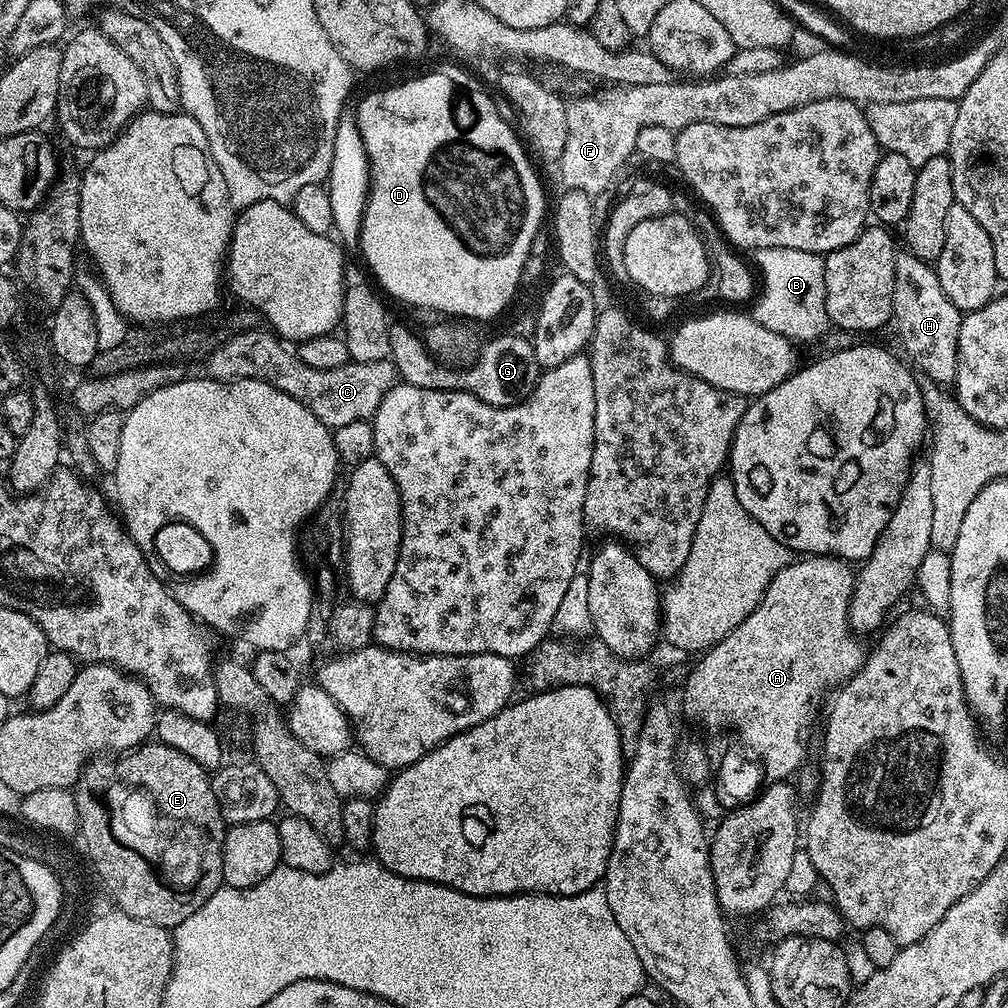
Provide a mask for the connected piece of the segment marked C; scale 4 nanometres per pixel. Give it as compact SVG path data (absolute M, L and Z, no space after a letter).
M253 330L250 332L239 332L234 338L230 338L220 348L208 353L203 361L203 375L209 380L261 380L270 386L274 386L282 394L290 394L292 400L296 400L300 407L308 411L308 415L316 417L325 429L333 430L338 427L347 426L350 422L359 420L371 421L375 416L382 398L397 383L398 373L391 359L379 360L378 362L366 362L357 364L350 362L346 366L338 366L338 370L314 370L306 362L302 362L295 351L292 352L287 343L281 337L271 331L260 332Z

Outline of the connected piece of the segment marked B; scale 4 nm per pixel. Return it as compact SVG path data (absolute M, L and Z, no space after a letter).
M782 246L755 249L754 256L754 268L758 273L758 295L751 305L751 316L766 326L766 330L782 334L793 342L818 339L830 328L826 314L824 256L819 252L790 250Z

